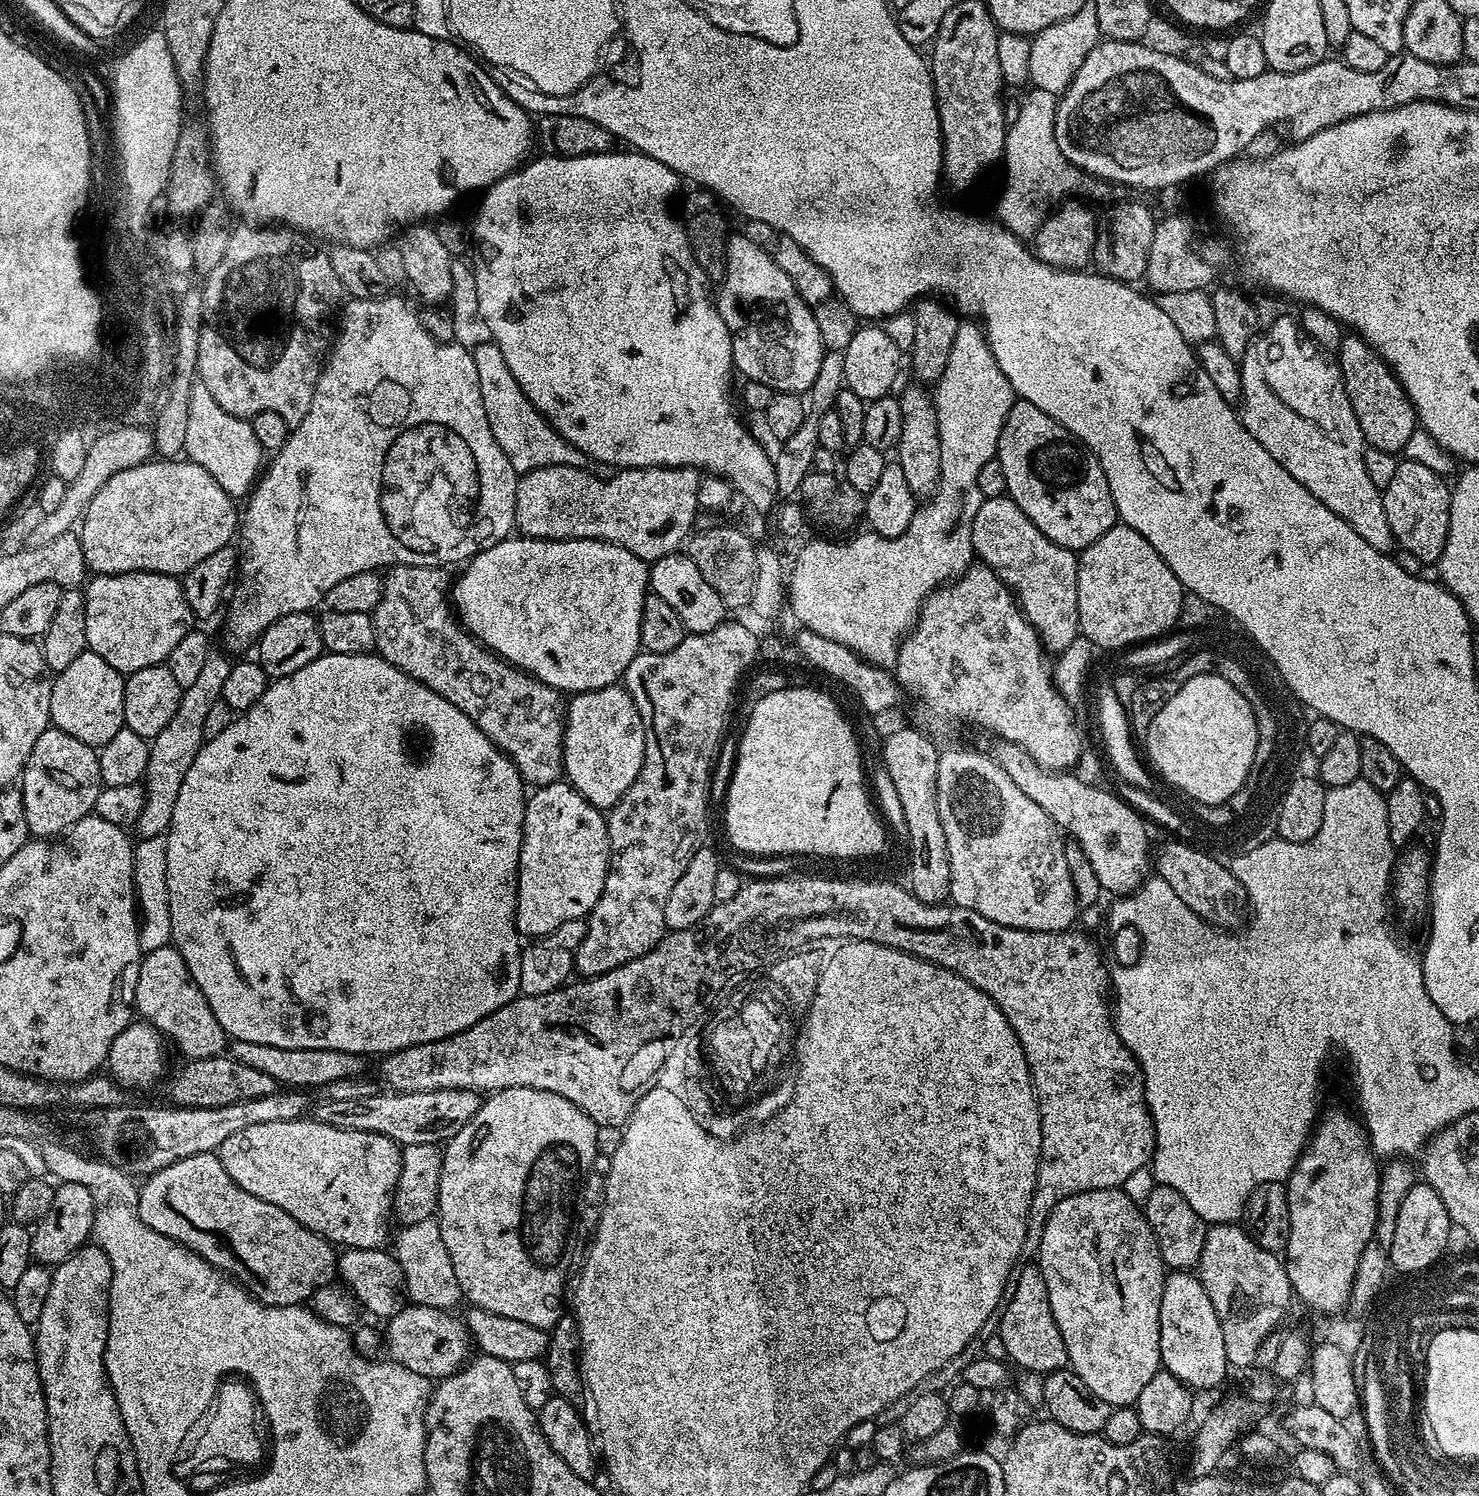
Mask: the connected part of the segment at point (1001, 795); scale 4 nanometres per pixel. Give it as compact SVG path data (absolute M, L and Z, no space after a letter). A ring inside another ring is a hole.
M945 747L938 758L936 797L950 854L951 903L974 910L990 922L1021 928L1023 932L1066 932L1073 927L1072 923L1077 923L1074 882L1066 866L1061 829L1038 802L1026 798L1026 794L1010 782L1006 770L994 763L991 755Z

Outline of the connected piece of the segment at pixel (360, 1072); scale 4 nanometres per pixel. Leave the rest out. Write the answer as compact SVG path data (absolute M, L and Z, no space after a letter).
M235 1040L230 1046L232 1059L242 1061L265 1074L270 1074L280 1086L301 1090L318 1090L327 1083L339 1079L363 1077L369 1061L357 1052L346 1050L310 1050L309 1048L287 1048L286 1046L262 1046L262 1042L242 1042Z

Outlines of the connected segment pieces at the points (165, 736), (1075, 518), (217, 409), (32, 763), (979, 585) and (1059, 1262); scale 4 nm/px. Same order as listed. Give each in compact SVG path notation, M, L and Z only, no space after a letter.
M213 654L206 658L194 686L181 691L178 711L175 712L174 718L170 718L166 730L162 730L162 734L158 734L150 742L148 768L144 771L142 781L144 805L142 814L134 825L135 831L140 831L141 837L163 836L172 825L174 802L178 802L178 790L182 790L182 778L186 778L186 770L190 770L194 758L198 758L198 750L205 741L202 722L206 722L210 706L214 706L214 702L220 699L222 685L226 683L226 674L230 674L233 666L233 661L227 655L224 656Z
M1021 399L1013 403L998 438L996 459L1002 462L1002 471L1006 473L1006 495L1022 510L1022 514L1026 514L1026 518L1034 522L1034 526L1038 526L1038 530L1042 530L1042 534L1046 534L1046 538L1050 538L1050 542L1058 542L1058 546L1079 553L1118 523L1110 482L1106 482L1106 474L1096 455L1089 452L1077 436L1070 434L1066 426L1038 410L1038 406Z
M199 380L192 383L187 414L185 457L202 466L229 496L245 497L255 485L264 464L264 451L255 437L251 421L227 414L211 397L206 384Z
M49 726L42 738L34 742L34 750L30 750L30 758L18 784L20 797L24 800L24 817L29 833L36 838L55 838L61 835L71 824L76 824L95 809L101 787L97 749L86 742L78 742L78 738L70 738L70 734L58 727Z
M976 562L955 580L941 584L940 587L934 589L926 598L916 624L911 632L900 641L900 649L896 652L894 675L901 689L907 695L909 692L921 704L922 719L929 720L932 724L973 724L976 728L985 728L986 731L993 732L1001 741L1017 744L1039 768L1044 768L1048 772L1063 772L1075 769L1079 765L1081 753L1085 751L1086 745L1080 737L1079 730L1076 729L1075 722L1072 721L1074 708L1063 699L1056 688L1053 680L1053 665L1050 662L1048 664L1047 658L1049 659L1044 645L1040 642L1040 635L1036 633L1030 621L1024 617L1024 611L1016 603L1016 597L1012 595L1012 591L1005 586L1002 578L998 578L998 574L994 574L994 570L990 570L985 564Z
M1095 1188L1062 1198L1044 1222L1038 1267L1046 1282L1046 1294L1050 1294L1050 1310L1054 1310L1054 1322L1058 1322L1072 1371L1086 1382L1090 1394L1113 1408L1135 1405L1146 1382L1162 1368L1160 1307L1166 1275L1159 1243L1141 1205L1136 1205L1120 1188Z

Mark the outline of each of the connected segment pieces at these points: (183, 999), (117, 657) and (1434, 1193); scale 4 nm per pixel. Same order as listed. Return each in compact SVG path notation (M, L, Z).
M159 948L147 953L140 961L140 977L136 983L135 1011L153 1024L161 1036L176 1043L178 1051L188 1060L219 1056L225 1051L226 1033L218 1022L210 1002L202 994L198 982L190 974L182 954L175 948Z
M157 572L93 575L83 589L88 651L106 658L122 674L165 663L178 641L193 631L194 617L177 577Z
M1416 1182L1403 1199L1401 1210L1398 1212L1394 1242L1391 1248L1392 1265L1395 1271L1400 1274L1419 1274L1433 1267L1439 1261L1442 1252L1450 1248L1448 1239L1451 1238L1452 1232L1454 1233L1454 1225L1446 1210L1446 1202L1442 1202L1442 1198L1438 1198L1438 1190L1434 1190L1423 1182Z

